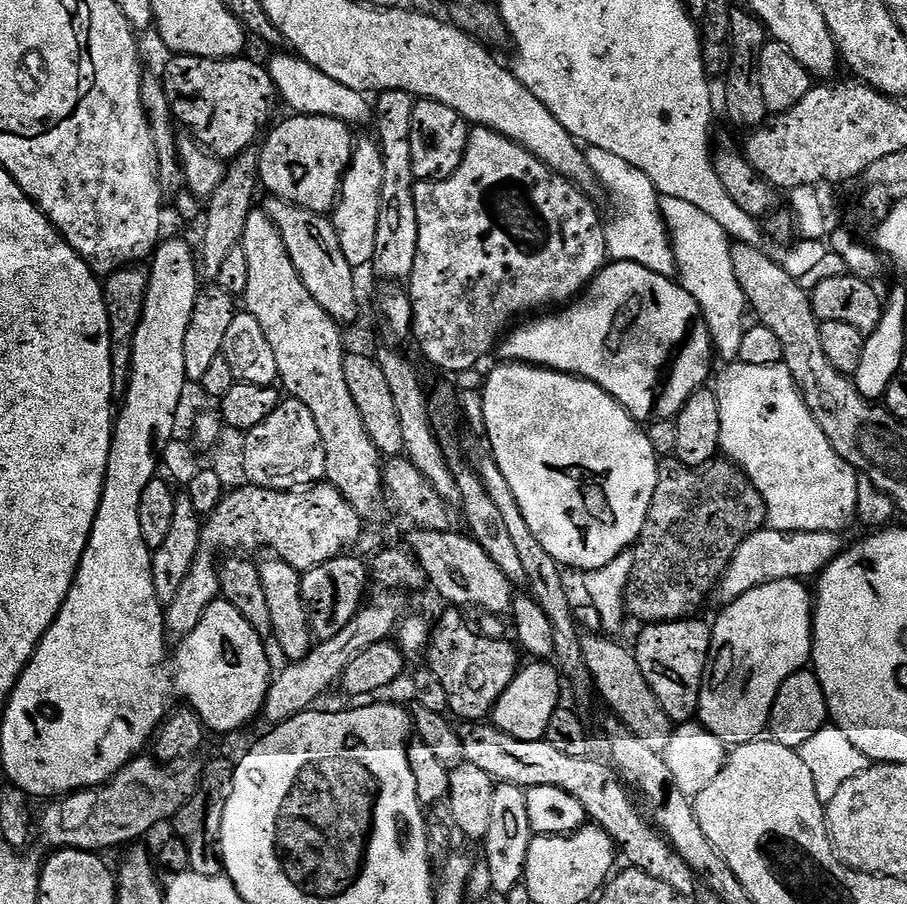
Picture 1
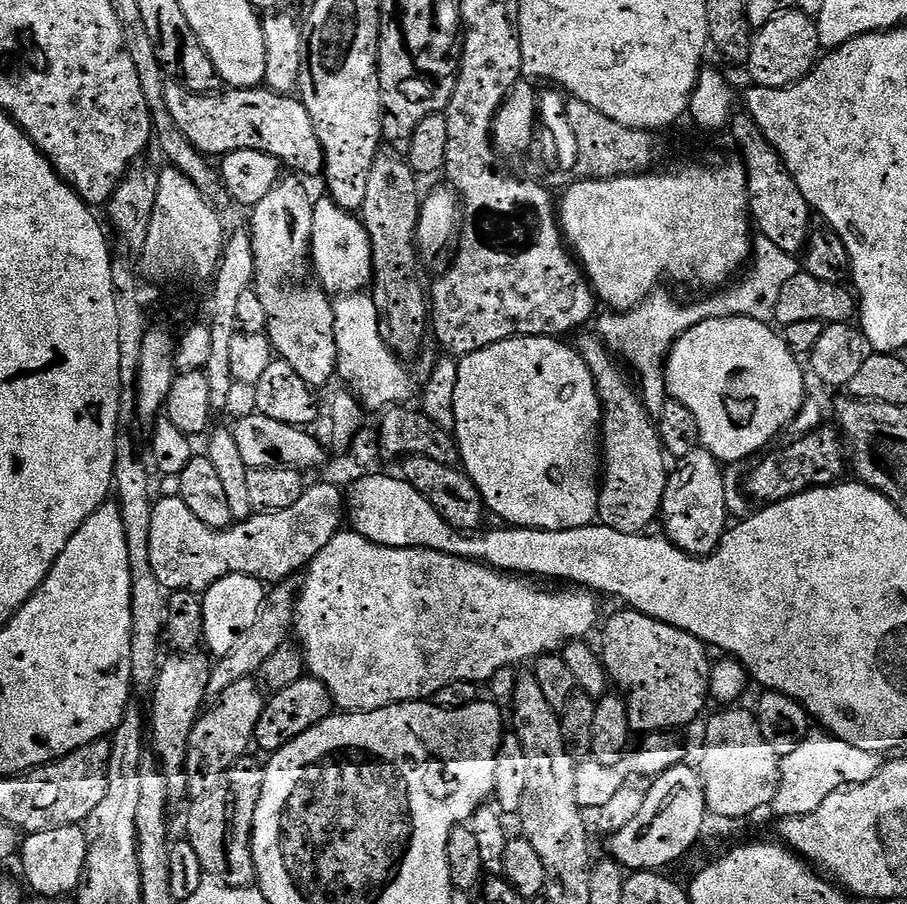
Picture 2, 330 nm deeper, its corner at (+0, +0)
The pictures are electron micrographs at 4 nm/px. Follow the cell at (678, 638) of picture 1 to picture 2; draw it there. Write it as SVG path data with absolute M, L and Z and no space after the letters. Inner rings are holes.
M635 610L620 611L624 612L616 616L616 633L604 644L602 665L624 687L632 732L660 734L668 730L664 728L690 723L710 700L709 649L697 636L666 622Z

